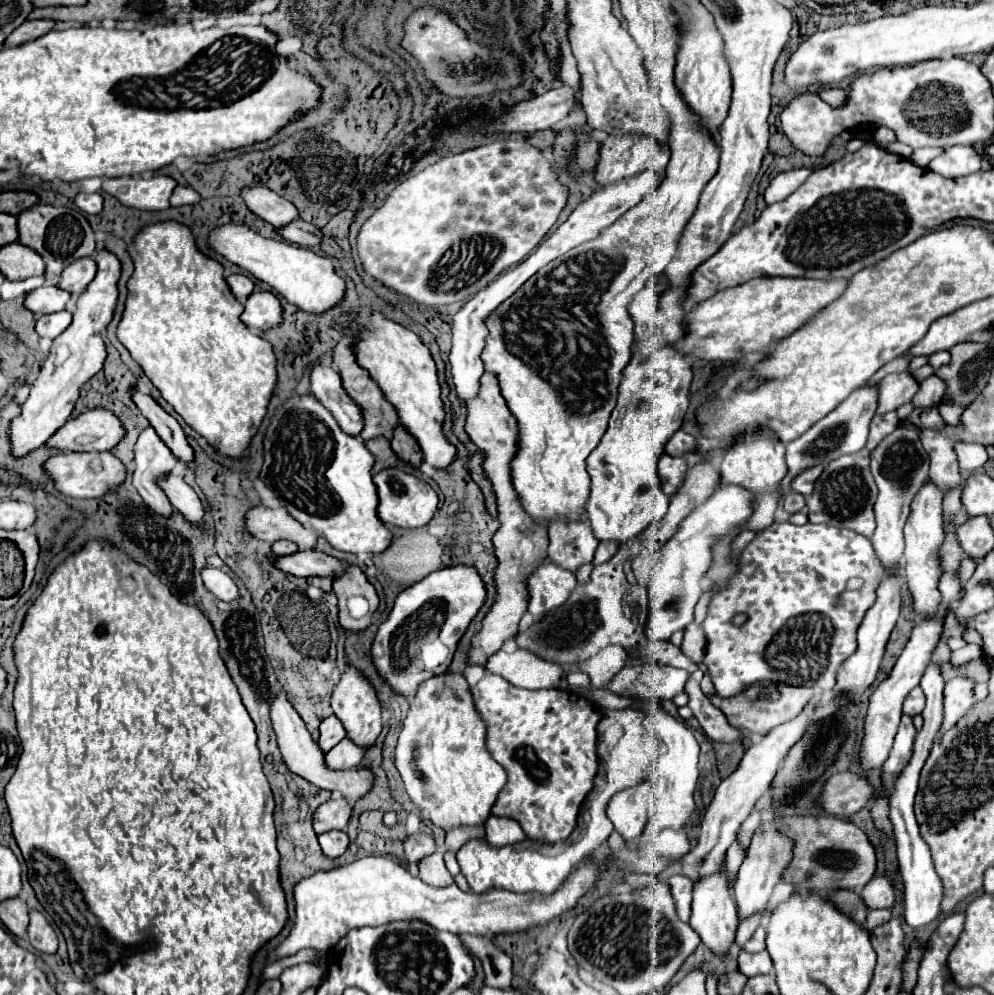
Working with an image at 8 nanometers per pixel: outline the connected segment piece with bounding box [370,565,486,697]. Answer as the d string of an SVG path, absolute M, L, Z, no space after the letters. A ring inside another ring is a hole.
M464 565L434 571L432 575L404 589L396 597L388 619L378 627L370 647L372 663L382 681L396 695L414 697L422 681L444 675L452 661L456 643L482 607L484 597L486 589L480 575L476 569ZM438 643L448 649L448 655L442 663L438 663Z

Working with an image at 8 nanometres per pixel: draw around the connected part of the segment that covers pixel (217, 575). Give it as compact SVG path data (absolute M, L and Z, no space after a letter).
M204 567L204 573L202 573L202 579L204 579L204 587L208 591L212 591L218 599L222 601L232 601L238 597L238 587L236 583L232 581L230 575L226 575L224 571L220 569L212 569L212 567Z

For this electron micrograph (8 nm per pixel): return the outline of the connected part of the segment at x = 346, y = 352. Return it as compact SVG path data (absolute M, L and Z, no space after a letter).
M350 333L350 335L344 335L340 339L340 343L334 347L334 365L338 367L340 371L340 377L342 377L342 383L344 383L344 389L346 393L356 401L360 403L362 407L362 413L364 413L364 431L362 431L362 439L372 439L372 437L378 437L378 435L384 435L384 437L390 437L392 435L392 429L398 425L398 411L394 409L394 405L384 397L384 393L380 391L378 383L370 377L370 373L358 365L356 361L356 355L354 355L354 343L358 341L358 335Z

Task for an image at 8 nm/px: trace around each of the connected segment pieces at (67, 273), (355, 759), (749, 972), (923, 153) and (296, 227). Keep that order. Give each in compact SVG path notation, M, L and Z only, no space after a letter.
M84 257L84 259L76 259L72 261L60 277L60 287L64 291L70 291L74 297L78 297L86 285L94 279L96 275L96 263L92 257Z
M342 739L332 751L326 753L326 765L334 771L346 771L358 767L366 749L354 745L350 739Z
M740 951L738 969L746 977L770 975L772 973L772 961L770 961L768 951L762 951L762 953L746 953L746 951Z
M916 149L916 151L912 153L910 161L916 163L916 165L920 165L920 167L926 167L926 165L932 161L932 159L930 159L930 153L934 153L934 157L936 157L936 155L942 153L942 149Z
M302 219L298 221L292 221L290 225L278 229L278 233L290 241L290 243L296 243L300 247L308 247L308 249L320 249L320 243L324 239L322 231L316 229L312 223L306 223Z

